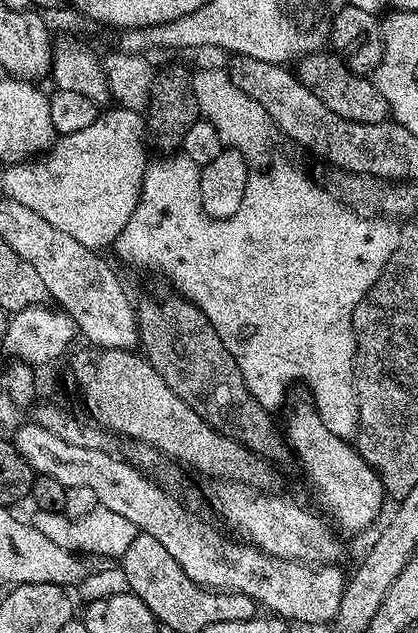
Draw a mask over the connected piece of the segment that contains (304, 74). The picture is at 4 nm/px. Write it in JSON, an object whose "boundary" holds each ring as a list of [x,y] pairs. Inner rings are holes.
{"boundary":[[[323,50],[297,61],[296,75],[305,88],[312,90],[312,94],[332,110],[332,114],[340,114],[340,118],[348,118],[348,122],[384,124],[391,119],[388,102],[384,102],[384,94],[376,90],[373,79],[357,76],[333,51]]]}

